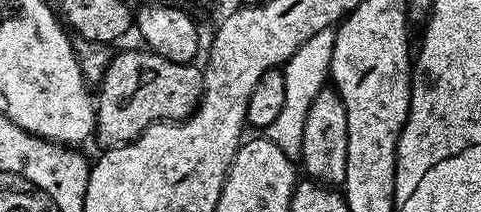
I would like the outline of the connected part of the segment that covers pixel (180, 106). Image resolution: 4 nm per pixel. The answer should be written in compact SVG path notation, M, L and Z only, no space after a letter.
M144 47L129 49L112 58L109 69L105 72L105 78L99 83L99 89L95 97L97 110L97 127L95 141L101 147L124 145L126 141L133 141L143 131L147 131L149 125L156 125L158 121L184 121L191 116L201 104L201 93L205 90L205 74L202 66L197 63L184 65L183 63L171 63L171 59L163 59L158 53L150 53Z

